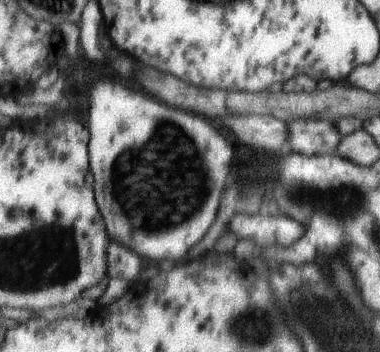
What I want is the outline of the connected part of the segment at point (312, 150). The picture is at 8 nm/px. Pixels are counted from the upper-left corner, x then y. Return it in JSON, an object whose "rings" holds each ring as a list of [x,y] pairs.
{"rings":[[[300,117],[288,122],[290,147],[306,156],[324,156],[336,152],[341,134],[330,121]]]}

